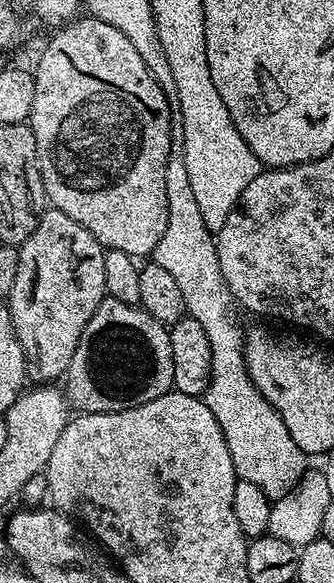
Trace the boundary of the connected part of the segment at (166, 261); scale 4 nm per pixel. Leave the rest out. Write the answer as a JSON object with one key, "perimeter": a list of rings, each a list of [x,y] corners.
{"perimeter":[[[173,154],[168,158],[166,166],[166,231],[162,238],[158,238],[158,246],[154,246],[150,260],[151,263],[163,266],[170,270],[174,282],[182,290],[182,302],[186,302],[187,315],[193,316],[202,322],[202,330],[206,330],[206,338],[210,338],[210,358],[212,359],[212,377],[208,389],[204,391],[202,399],[206,406],[210,406],[210,414],[214,414],[218,426],[222,426],[222,438],[226,438],[226,447],[230,449],[230,458],[234,458],[234,470],[239,479],[254,482],[258,490],[262,490],[270,498],[284,496],[303,478],[306,465],[306,453],[290,438],[290,430],[286,430],[286,422],[274,410],[266,398],[254,386],[248,368],[244,364],[244,337],[245,329],[240,329],[236,321],[237,305],[232,298],[232,292],[222,278],[222,270],[218,266],[218,250],[214,233],[202,222],[202,213],[198,210],[198,202],[194,202],[194,194],[190,187],[190,178],[186,174],[186,162],[183,155]]]}

